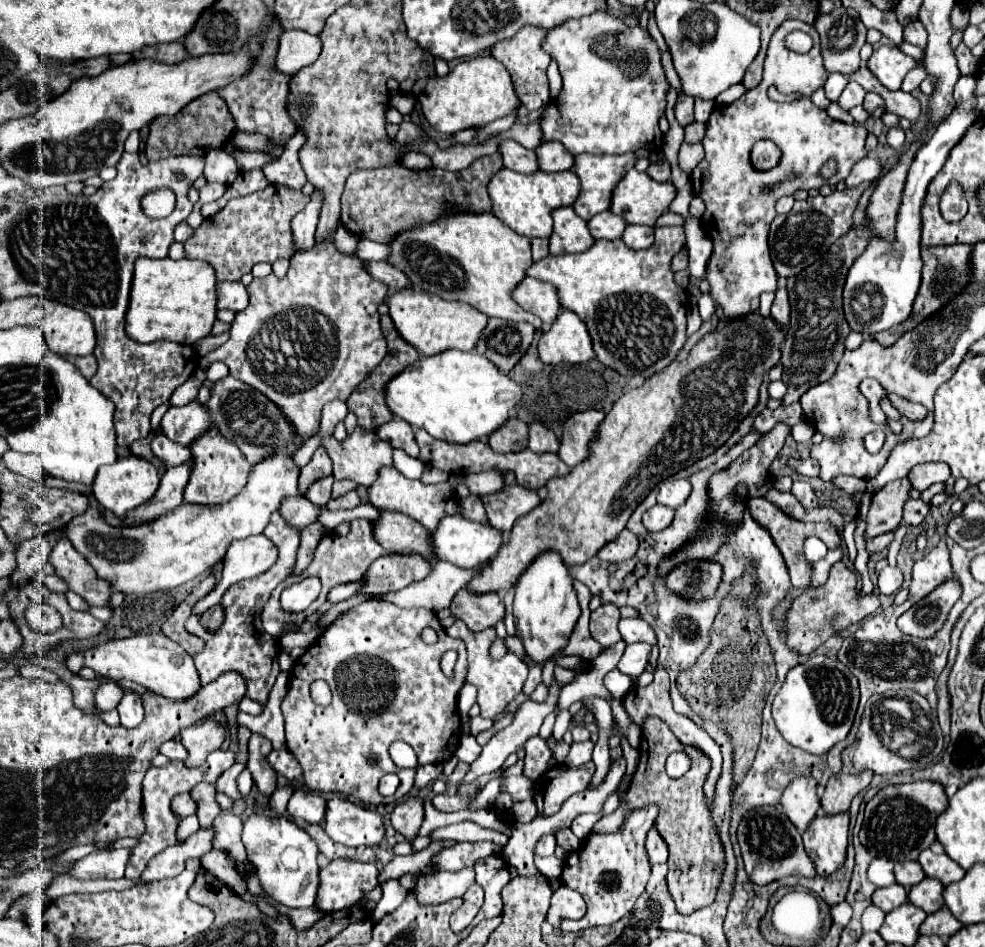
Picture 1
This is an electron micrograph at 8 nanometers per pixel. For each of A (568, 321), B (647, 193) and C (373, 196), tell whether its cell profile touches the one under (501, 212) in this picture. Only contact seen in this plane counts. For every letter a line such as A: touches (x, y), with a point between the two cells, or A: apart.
A: apart
B: apart
C: touches (487, 188)

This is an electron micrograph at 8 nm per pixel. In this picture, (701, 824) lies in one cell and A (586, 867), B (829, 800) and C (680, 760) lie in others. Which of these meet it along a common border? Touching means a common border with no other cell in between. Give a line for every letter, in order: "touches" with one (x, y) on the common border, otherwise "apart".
A: touches (648, 806)
B: apart
C: touches (666, 760)

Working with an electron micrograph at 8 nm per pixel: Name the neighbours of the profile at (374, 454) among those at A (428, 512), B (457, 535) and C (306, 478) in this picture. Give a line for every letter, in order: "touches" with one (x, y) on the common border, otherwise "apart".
A: touches (376, 475)
B: apart
C: touches (328, 457)

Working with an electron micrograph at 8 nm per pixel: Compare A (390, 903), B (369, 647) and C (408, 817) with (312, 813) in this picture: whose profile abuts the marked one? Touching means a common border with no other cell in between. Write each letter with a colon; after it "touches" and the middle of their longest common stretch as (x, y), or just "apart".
A: apart
B: touches (314, 790)
C: apart

